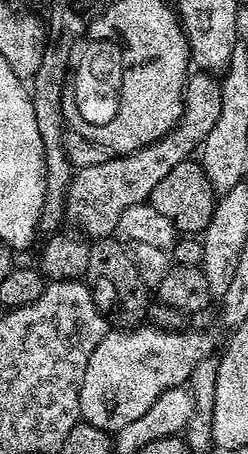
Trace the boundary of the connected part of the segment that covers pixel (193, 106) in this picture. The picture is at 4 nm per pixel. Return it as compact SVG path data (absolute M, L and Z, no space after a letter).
M196 72L189 77L188 81L184 83L184 97L182 99L183 110L180 116L179 122L176 123L175 126L172 127L170 132L166 132L162 135L162 137L157 140L157 142L151 142L148 146L143 146L142 148L138 148L133 152L133 154L126 154L123 156L110 156L106 162L106 164L90 164L90 168L82 168L81 170L76 170L72 176L72 182L68 186L67 191L64 195L64 205L62 207L63 213L66 215L67 221L68 218L73 222L75 229L77 231L83 232L89 239L95 240L97 238L106 238L112 235L115 235L120 228L120 221L122 220L122 212L126 212L126 208L130 208L134 204L138 204L139 202L148 202L152 197L152 192L154 190L155 185L159 183L159 181L163 180L164 177L170 173L173 168L178 164L182 164L183 162L189 161L199 151L200 147L204 145L204 141L206 140L206 136L210 136L210 128L214 128L214 124L218 121L218 112L222 112L222 92L220 91L220 82L217 81L213 75L205 74L203 72Z

